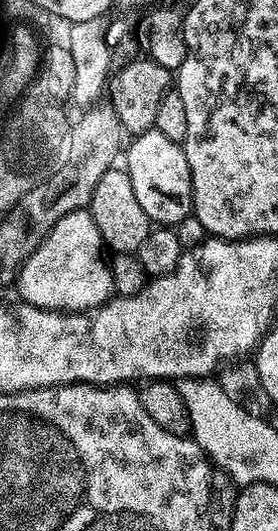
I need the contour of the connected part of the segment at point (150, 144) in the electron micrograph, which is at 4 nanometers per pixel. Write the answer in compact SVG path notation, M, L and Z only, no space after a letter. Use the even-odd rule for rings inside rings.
M156 128L135 134L129 141L132 142L126 145L126 168L134 195L142 211L146 211L148 220L160 227L175 227L182 219L193 216L190 163L186 163L183 144L166 139L166 135Z

